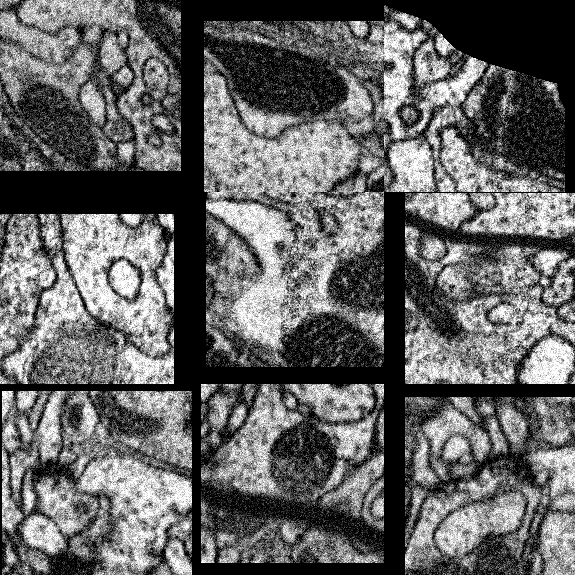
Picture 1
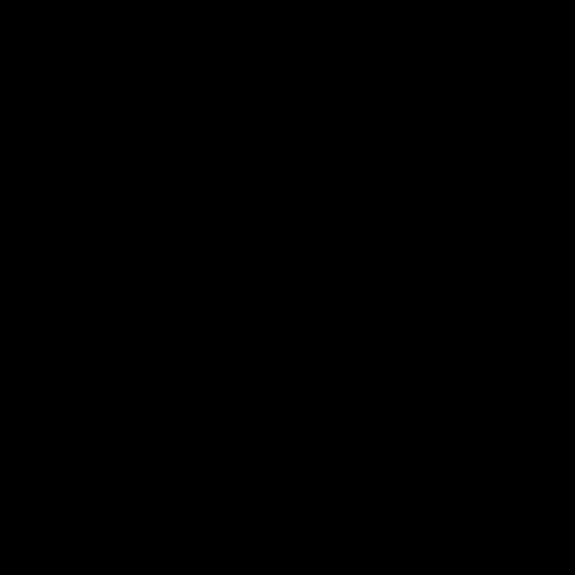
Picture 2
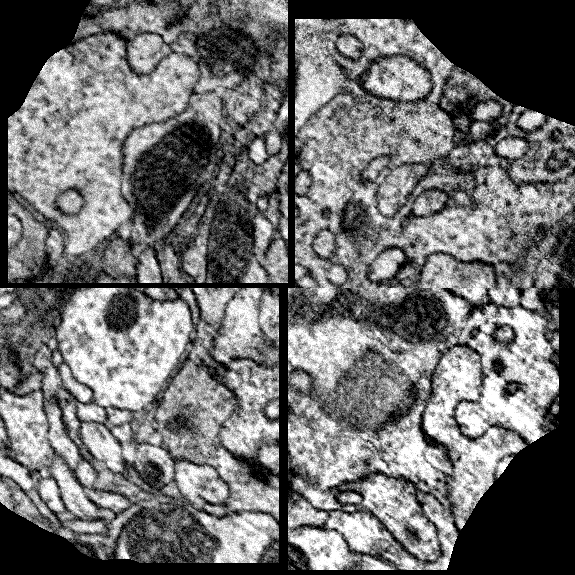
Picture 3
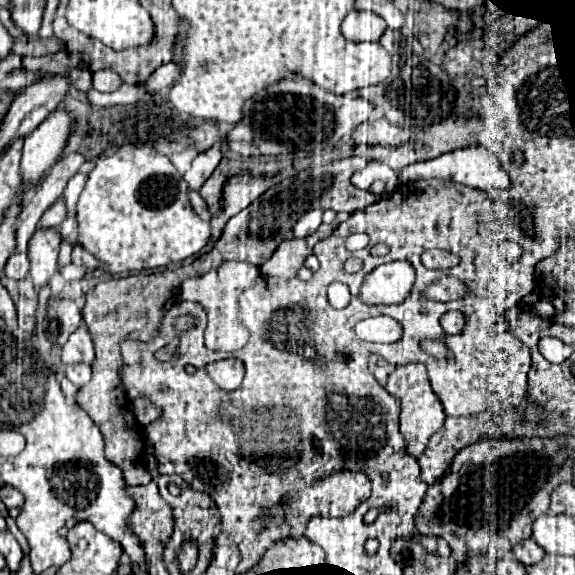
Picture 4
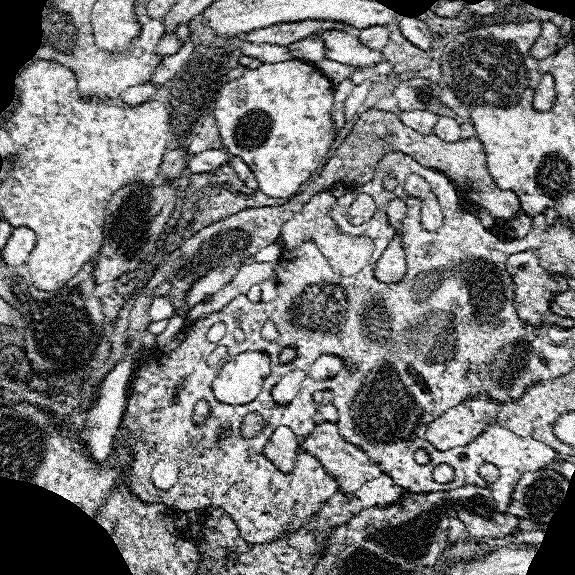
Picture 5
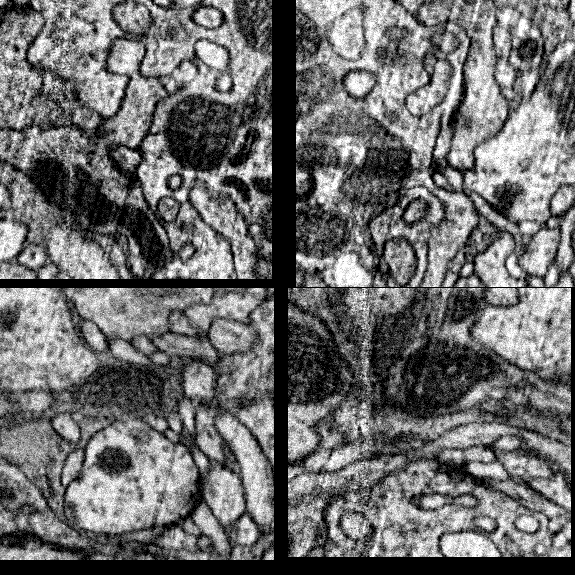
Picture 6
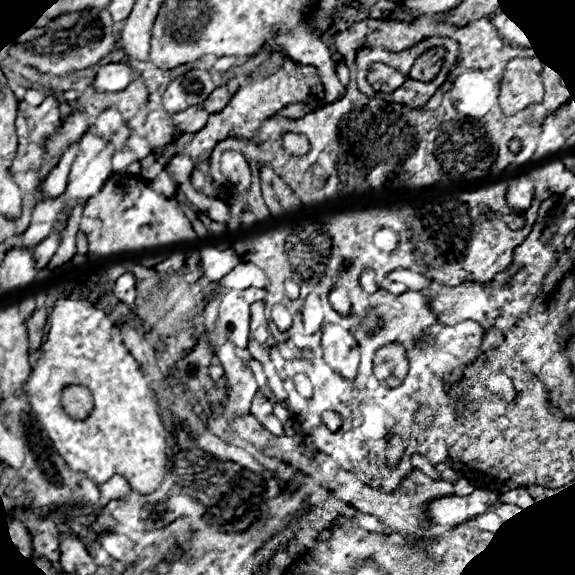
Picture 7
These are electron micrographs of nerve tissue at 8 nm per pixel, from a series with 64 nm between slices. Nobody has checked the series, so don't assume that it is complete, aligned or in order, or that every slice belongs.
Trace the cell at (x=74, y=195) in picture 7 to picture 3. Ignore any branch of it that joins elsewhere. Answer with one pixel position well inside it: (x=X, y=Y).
(x=97, y=439)

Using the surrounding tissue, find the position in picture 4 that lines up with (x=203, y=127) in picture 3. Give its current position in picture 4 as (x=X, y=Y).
(x=345, y=117)

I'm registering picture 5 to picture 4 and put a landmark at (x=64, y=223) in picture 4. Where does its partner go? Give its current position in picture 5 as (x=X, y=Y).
(x=321, y=58)

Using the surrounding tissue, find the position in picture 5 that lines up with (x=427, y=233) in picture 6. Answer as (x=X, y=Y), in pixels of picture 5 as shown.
(x=555, y=265)

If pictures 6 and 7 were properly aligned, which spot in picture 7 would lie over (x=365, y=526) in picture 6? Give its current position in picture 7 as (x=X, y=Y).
(x=387, y=455)

